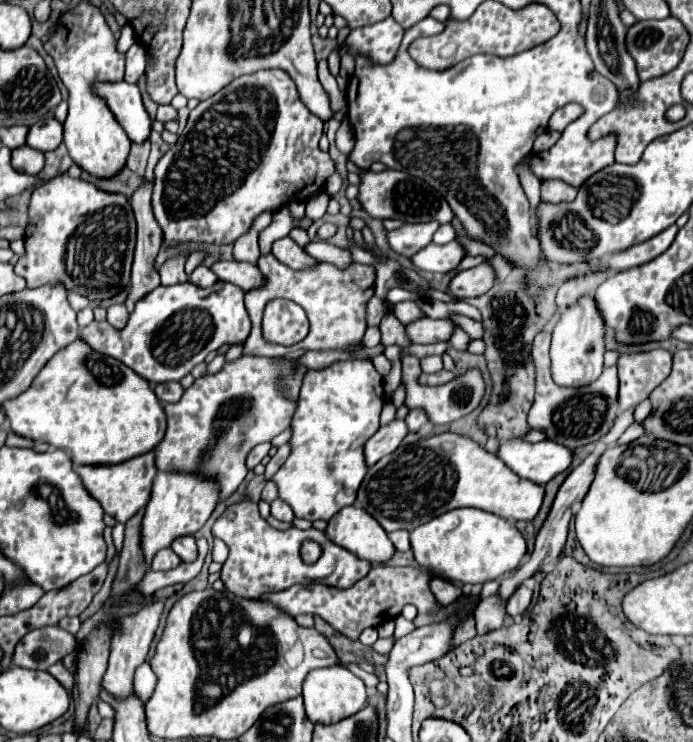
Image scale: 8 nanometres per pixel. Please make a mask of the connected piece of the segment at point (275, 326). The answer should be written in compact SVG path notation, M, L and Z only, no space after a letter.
M270 300L262 316L262 338L266 342L296 342L308 334L308 318L302 306L290 300Z

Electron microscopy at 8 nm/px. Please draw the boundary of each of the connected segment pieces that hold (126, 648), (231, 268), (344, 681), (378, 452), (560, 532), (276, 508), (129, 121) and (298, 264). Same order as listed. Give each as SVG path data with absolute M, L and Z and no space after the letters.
M156 602L146 606L144 610L140 610L136 616L126 616L120 618L122 624L122 634L112 638L112 646L110 646L110 660L108 660L108 670L104 674L102 680L102 688L112 694L114 698L128 698L128 694L132 694L132 678L134 678L134 670L146 662L146 656L150 652L150 644L154 640L160 616L162 616L162 606L164 602Z
M232 260L232 262L214 262L210 266L210 270L218 276L218 280L224 280L224 282L232 282L236 286L240 286L244 292L248 290L254 290L258 286L262 286L262 274L256 266L248 264L248 262L238 262L238 260Z
M338 664L330 668L312 670L308 678L304 680L304 708L306 708L306 716L312 722L332 724L332 722L338 722L342 718L356 714L364 706L366 706L366 686L346 666Z
M392 420L388 426L382 426L366 444L364 444L364 460L366 466L374 466L380 458L394 452L402 438L408 434L404 420Z
M592 452L592 454L590 454L578 468L574 468L574 470L570 472L570 476L564 480L564 484L562 484L560 490L558 490L558 496L556 496L556 500L554 500L554 506L552 506L552 510L550 510L550 514L548 514L548 520L544 522L542 530L538 532L536 548L534 548L530 560L524 562L510 578L500 580L498 598L500 598L502 602L508 602L508 598L516 592L516 586L520 586L524 580L528 580L528 578L534 576L536 572L540 572L540 570L542 570L546 564L550 564L552 560L558 560L558 558L560 558L562 548L564 548L564 542L566 542L566 536L568 536L568 522L570 522L572 514L578 512L580 502L584 500L584 494L588 492L588 486L592 484L592 478L594 478L594 474L596 474L596 462L598 462L598 460L600 460L600 454Z
M274 500L272 504L272 516L278 518L278 520L284 520L284 522L292 522L294 520L294 514L292 514L292 508L284 502L284 500Z
M122 80L116 84L96 84L94 92L106 100L132 144L142 146L146 140L150 140L152 120L142 104L138 86Z
M280 238L272 244L272 254L284 262L286 266L294 268L294 270L302 270L302 268L310 268L316 260L312 256L308 256L292 238Z

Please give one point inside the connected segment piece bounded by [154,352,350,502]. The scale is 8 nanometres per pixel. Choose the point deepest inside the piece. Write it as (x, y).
(221, 417)

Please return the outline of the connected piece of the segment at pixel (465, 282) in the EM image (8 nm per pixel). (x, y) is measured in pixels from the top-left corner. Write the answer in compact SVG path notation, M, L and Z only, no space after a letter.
M484 262L476 268L456 274L448 284L448 294L456 300L476 298L476 296L488 292L492 288L492 284L494 284L494 270L492 270L492 266L488 266Z

